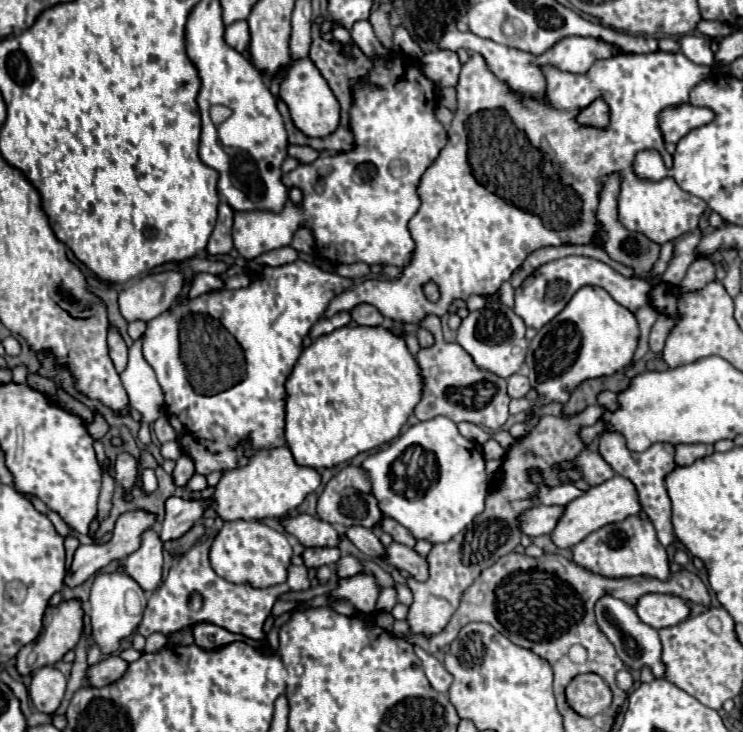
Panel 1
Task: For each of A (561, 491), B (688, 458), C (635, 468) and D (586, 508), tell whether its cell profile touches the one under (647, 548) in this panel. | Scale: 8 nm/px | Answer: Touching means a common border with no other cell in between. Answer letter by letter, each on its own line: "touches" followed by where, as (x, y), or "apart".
A: apart
B: apart
C: touches (654, 529)
D: touches (603, 526)

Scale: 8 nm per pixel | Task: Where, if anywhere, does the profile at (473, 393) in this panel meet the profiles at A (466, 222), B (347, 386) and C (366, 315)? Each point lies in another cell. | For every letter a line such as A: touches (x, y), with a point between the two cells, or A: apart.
A: touches (432, 314)
B: touches (422, 383)
C: apart

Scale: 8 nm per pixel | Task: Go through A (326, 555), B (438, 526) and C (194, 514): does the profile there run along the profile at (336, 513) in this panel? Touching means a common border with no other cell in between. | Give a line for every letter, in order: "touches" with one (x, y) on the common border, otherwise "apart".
A: apart
B: touches (371, 490)
C: apart

